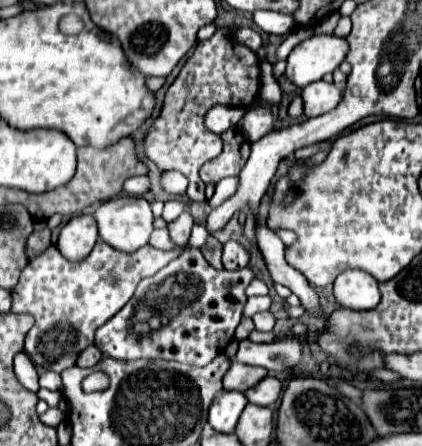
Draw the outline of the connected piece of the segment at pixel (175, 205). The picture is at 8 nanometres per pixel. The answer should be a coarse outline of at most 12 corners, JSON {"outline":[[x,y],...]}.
{"outline":[[172,199],[164,205],[162,219],[172,223],[190,203]]}

